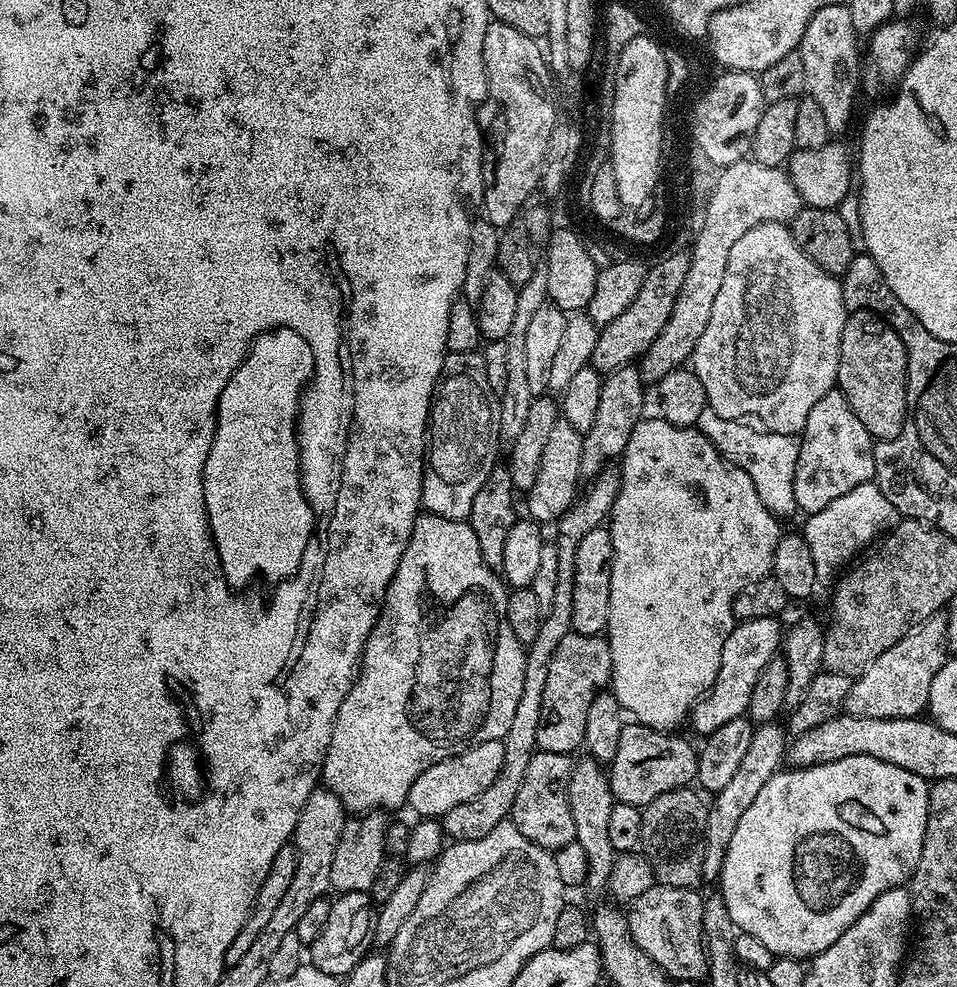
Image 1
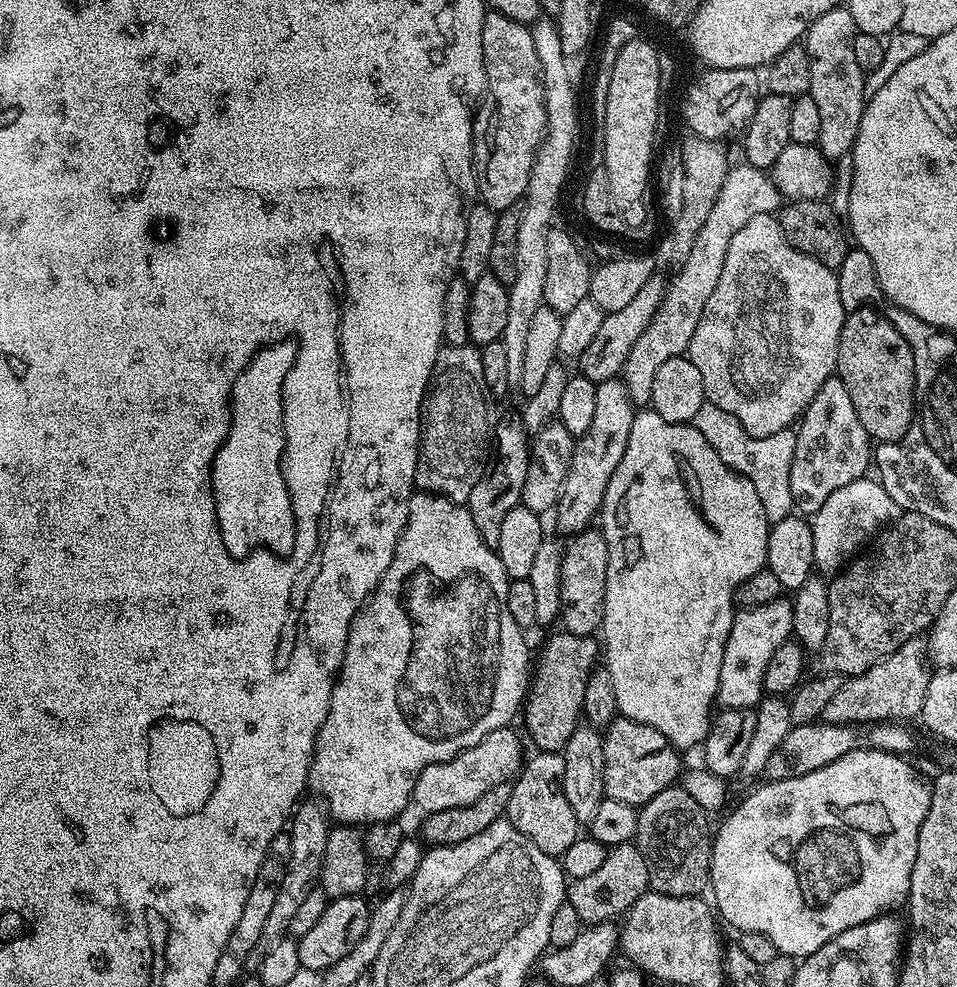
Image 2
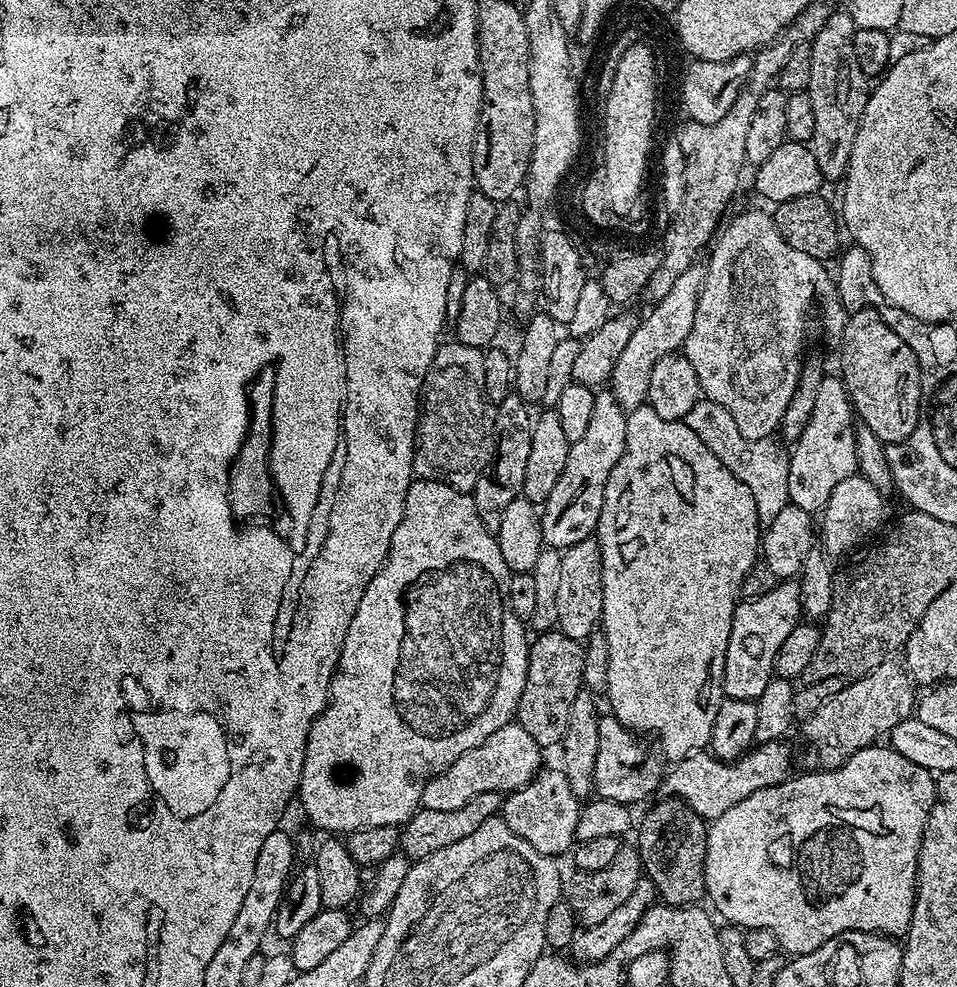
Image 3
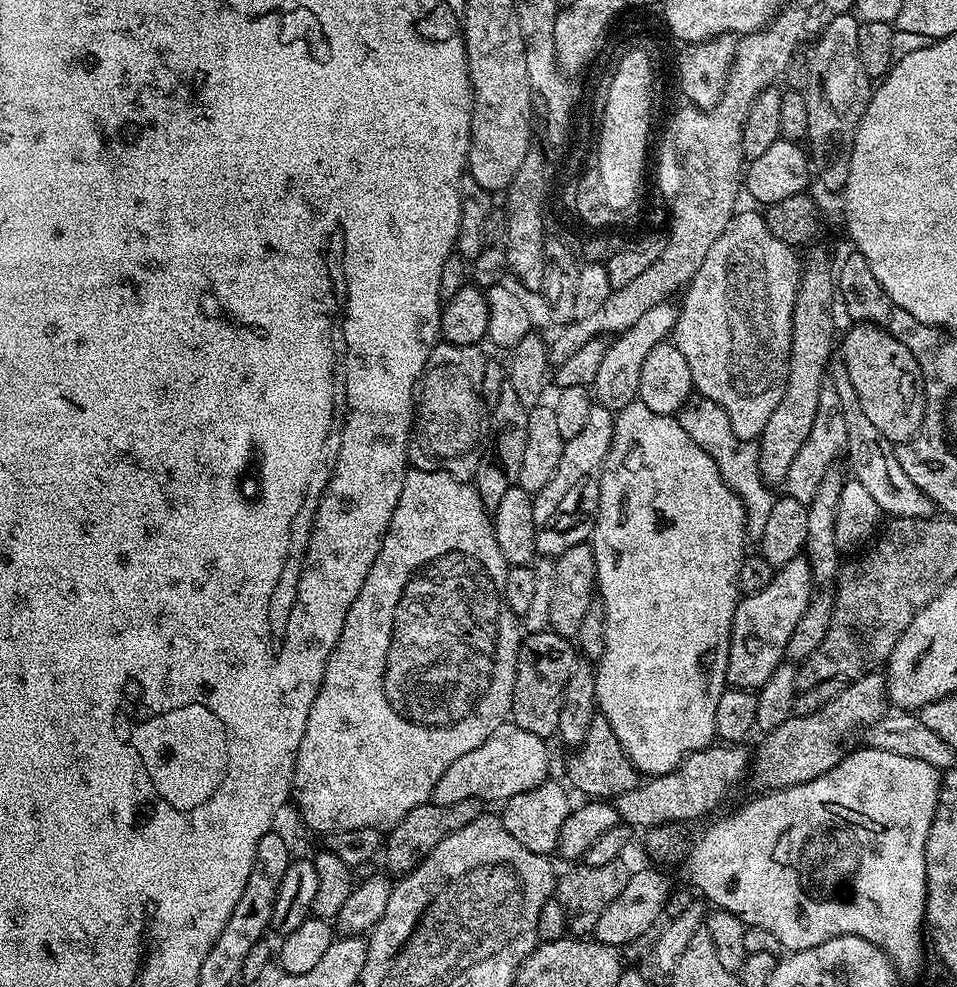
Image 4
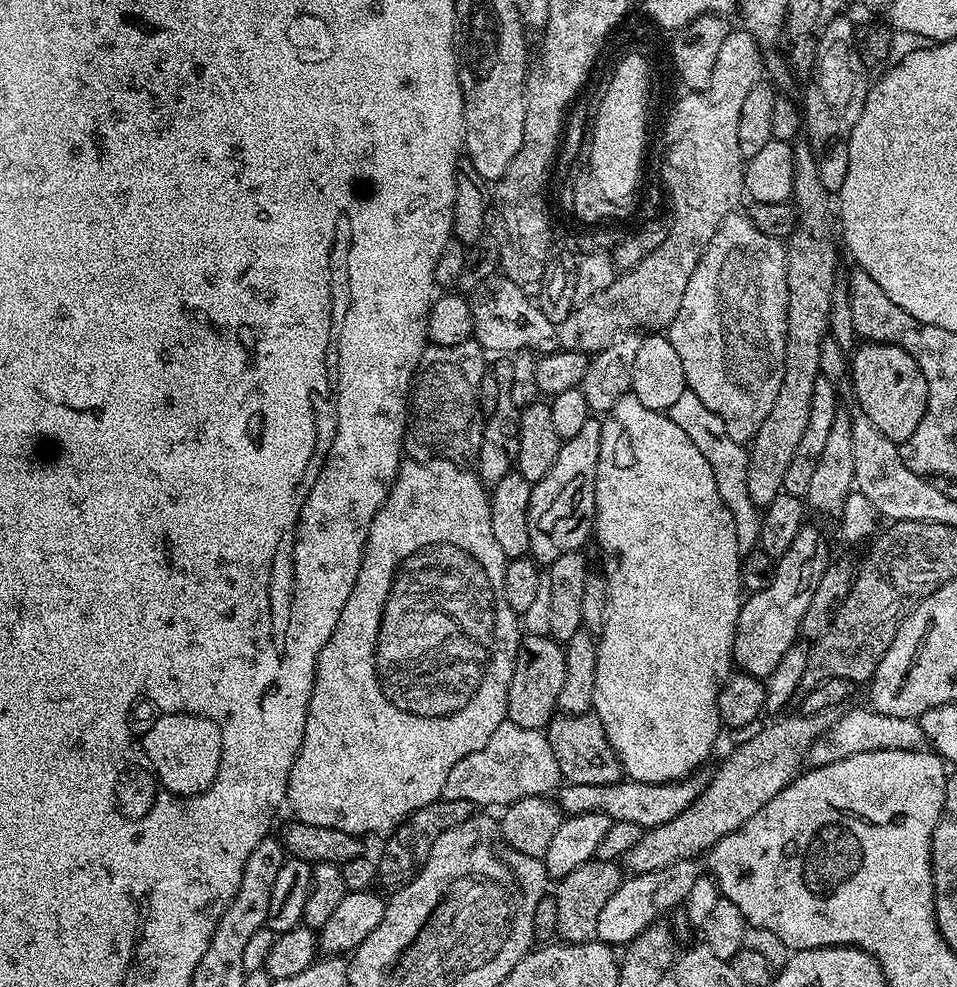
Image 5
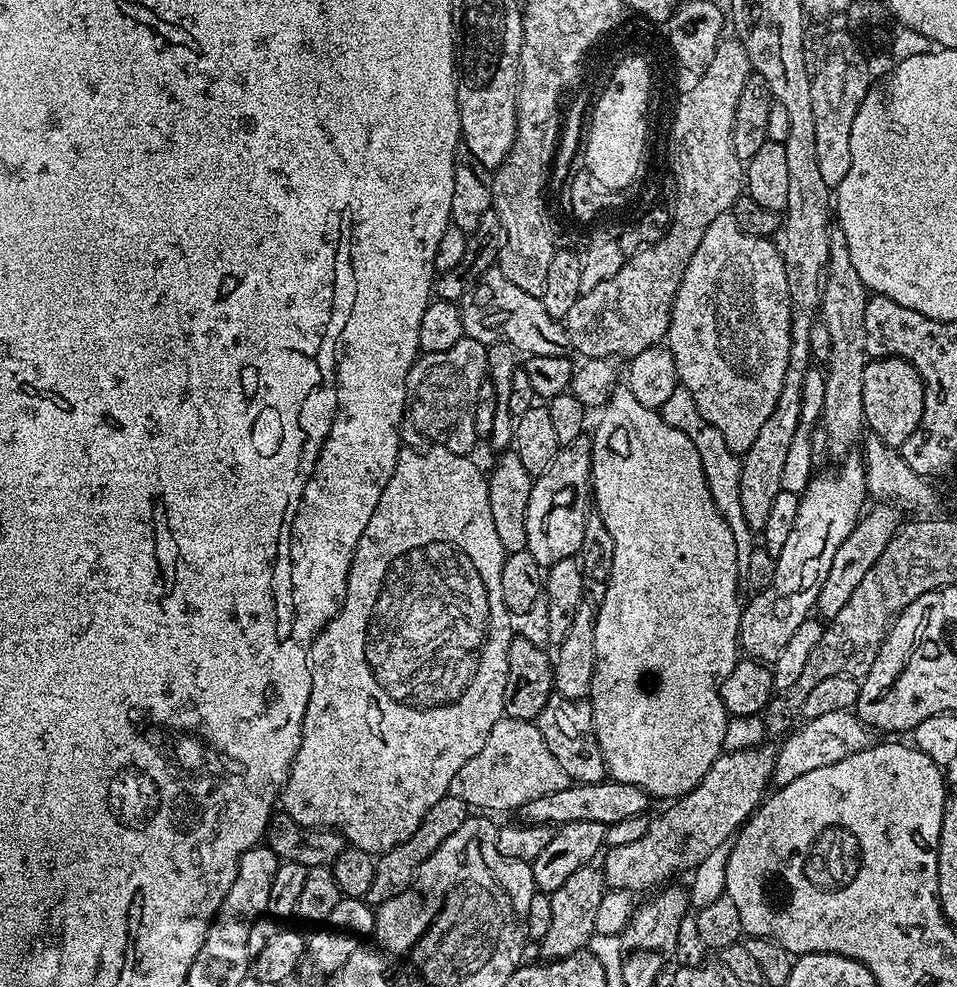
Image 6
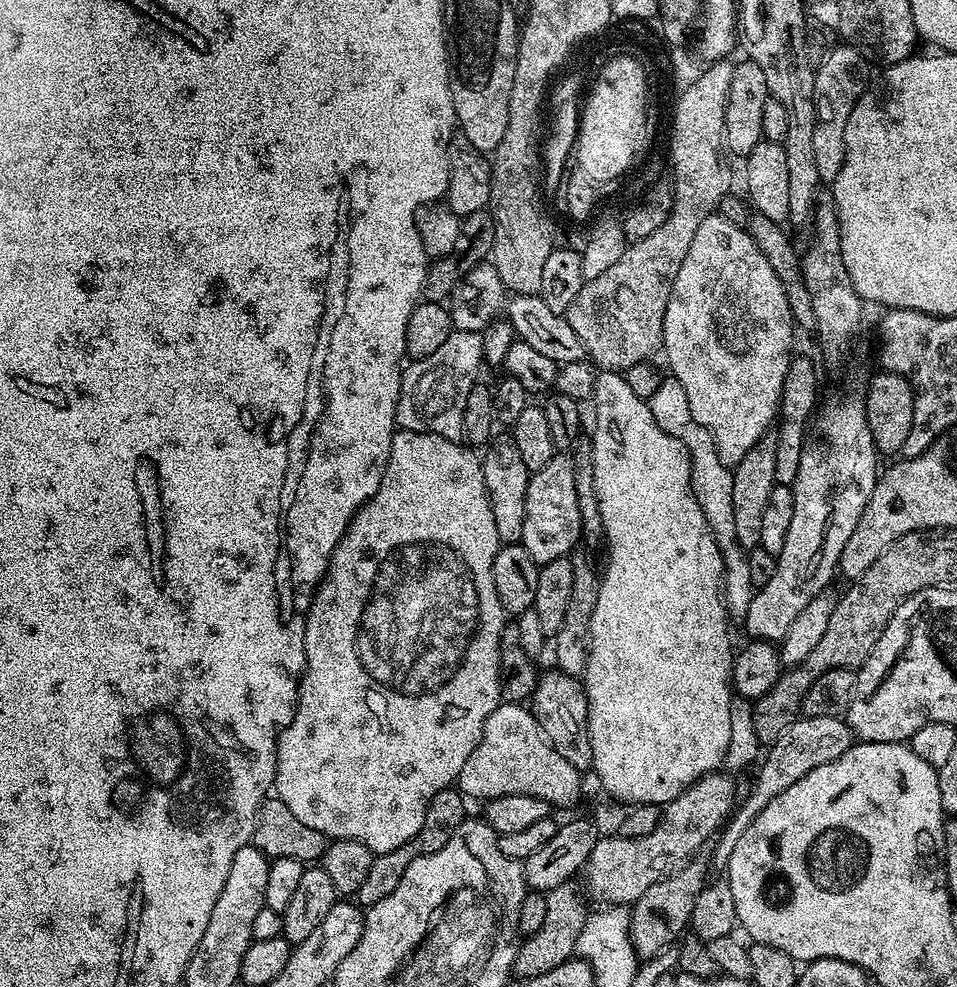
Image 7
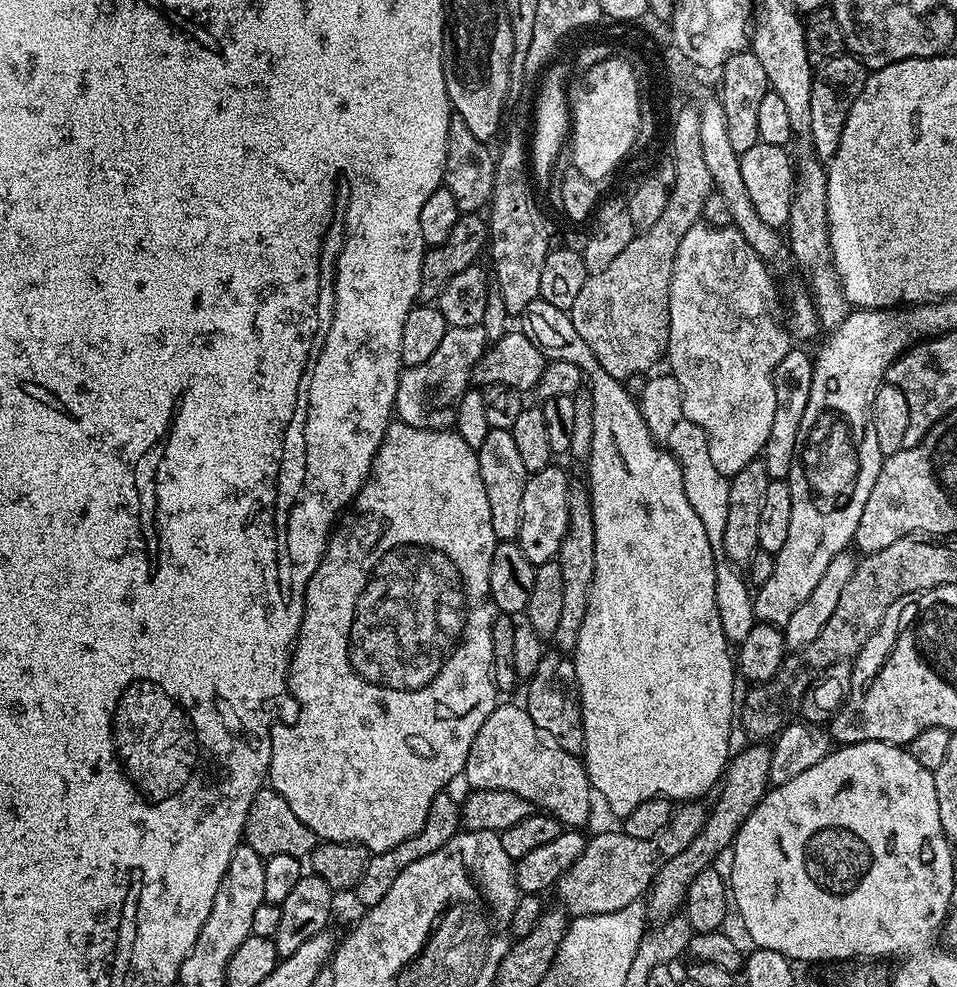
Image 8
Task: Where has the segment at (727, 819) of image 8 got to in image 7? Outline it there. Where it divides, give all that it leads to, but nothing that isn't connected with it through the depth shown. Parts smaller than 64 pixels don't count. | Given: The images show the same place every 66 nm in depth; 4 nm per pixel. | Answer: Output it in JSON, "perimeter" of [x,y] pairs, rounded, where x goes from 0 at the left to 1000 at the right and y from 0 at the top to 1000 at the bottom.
{"perimeter":[[[728,865],[715,878],[707,879],[700,887],[683,894],[683,898],[679,898],[679,902],[675,902],[675,906],[671,906],[671,910],[667,910],[664,916],[659,917],[660,929],[656,945],[670,974],[680,973],[695,960],[703,959],[703,956],[716,947],[723,934],[725,913],[741,891],[739,879],[742,879],[741,868]]]}

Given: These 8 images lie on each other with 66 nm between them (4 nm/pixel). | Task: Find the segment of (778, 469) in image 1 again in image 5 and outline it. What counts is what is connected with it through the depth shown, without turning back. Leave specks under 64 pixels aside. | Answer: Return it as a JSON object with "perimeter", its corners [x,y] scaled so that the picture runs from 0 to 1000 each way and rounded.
{"perimeter":[[[715,396],[700,411],[696,419],[729,452],[729,456],[742,468],[742,476],[746,476],[746,488],[750,491],[750,501],[754,501],[754,509],[759,509],[759,517],[763,517],[763,525],[767,525],[767,537],[771,541],[771,557],[774,561],[791,554],[794,549],[795,516],[784,505],[784,492],[780,492],[780,476],[782,475],[782,454],[767,448],[763,440],[759,440],[759,432],[754,424],[746,415],[738,415],[734,403],[729,399]]]}

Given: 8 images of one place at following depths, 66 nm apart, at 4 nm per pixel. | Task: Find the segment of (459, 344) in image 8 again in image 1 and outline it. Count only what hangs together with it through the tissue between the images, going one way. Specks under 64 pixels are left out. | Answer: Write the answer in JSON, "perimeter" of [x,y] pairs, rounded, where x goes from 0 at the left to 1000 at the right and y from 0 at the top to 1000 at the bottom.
{"perimeter":[[[497,355],[468,357],[451,399],[451,416],[447,422],[439,502],[442,518],[471,527],[488,527],[495,504],[519,473],[522,450],[522,403],[508,383],[505,360]]]}

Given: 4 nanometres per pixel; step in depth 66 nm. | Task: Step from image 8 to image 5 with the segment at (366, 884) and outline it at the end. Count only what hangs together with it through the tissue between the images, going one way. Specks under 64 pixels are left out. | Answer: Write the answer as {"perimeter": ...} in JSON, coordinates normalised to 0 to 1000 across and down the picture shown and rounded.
{"perimeter":[[[455,811],[449,817],[441,817],[432,827],[426,828],[421,835],[414,838],[413,843],[404,848],[405,856],[401,864],[395,867],[393,886],[398,901],[413,902],[427,896],[439,882],[439,876],[449,865],[454,853],[466,841],[474,841],[474,837],[483,837],[495,825],[495,817],[490,811]]]}

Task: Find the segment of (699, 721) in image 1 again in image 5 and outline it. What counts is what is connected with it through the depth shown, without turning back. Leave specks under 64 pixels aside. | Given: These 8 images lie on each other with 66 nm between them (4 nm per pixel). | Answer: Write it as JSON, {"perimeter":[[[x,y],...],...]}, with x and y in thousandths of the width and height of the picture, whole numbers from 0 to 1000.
{"perimeter":[[[841,533],[836,536],[834,545],[825,549],[825,557],[811,567],[809,590],[805,590],[800,598],[785,601],[774,611],[765,667],[776,684],[803,686],[809,675],[817,671],[817,663],[833,651],[838,622],[842,622],[842,614],[846,614],[846,606],[866,570],[865,555],[857,548],[856,537]]]}

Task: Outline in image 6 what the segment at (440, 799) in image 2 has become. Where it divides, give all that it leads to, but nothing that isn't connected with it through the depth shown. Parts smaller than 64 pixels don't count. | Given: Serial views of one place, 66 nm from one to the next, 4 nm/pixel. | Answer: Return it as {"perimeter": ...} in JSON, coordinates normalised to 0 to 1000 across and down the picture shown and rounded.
{"perimeter":[[[527,725],[516,732],[516,740],[512,740],[508,756],[504,756],[504,760],[499,760],[499,764],[495,764],[479,784],[474,784],[474,792],[470,792],[468,800],[474,809],[483,809],[490,820],[536,824],[550,813],[566,809],[566,804],[591,800],[595,793],[591,780],[587,780],[587,776],[583,776],[583,768],[575,764],[575,756],[571,756],[559,733]]]}

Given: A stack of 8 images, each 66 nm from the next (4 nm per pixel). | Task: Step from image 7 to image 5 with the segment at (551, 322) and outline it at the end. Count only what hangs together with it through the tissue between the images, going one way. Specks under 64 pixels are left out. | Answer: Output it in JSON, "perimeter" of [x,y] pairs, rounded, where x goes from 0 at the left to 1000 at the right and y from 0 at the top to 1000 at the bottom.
{"perimeter":[[[519,278],[499,286],[488,301],[493,319],[493,339],[507,358],[538,359],[555,355],[560,359],[579,357],[583,353],[583,332],[566,318],[563,307],[549,300],[537,286]]]}

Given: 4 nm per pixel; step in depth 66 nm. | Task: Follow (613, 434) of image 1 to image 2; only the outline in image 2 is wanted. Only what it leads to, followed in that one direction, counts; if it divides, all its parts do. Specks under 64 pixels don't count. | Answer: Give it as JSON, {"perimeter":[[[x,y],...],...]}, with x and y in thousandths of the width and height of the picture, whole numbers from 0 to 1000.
{"perimeter":[[[651,384],[631,385],[623,391],[623,409],[621,425],[617,436],[602,446],[602,455],[596,466],[596,476],[591,488],[587,492],[585,507],[580,513],[581,535],[585,539],[601,541],[609,539],[624,526],[627,515],[631,512],[633,492],[637,488],[637,480],[650,468],[650,460],[654,460],[654,448],[658,448],[658,432],[662,432],[662,424],[667,416],[654,395]]]}

